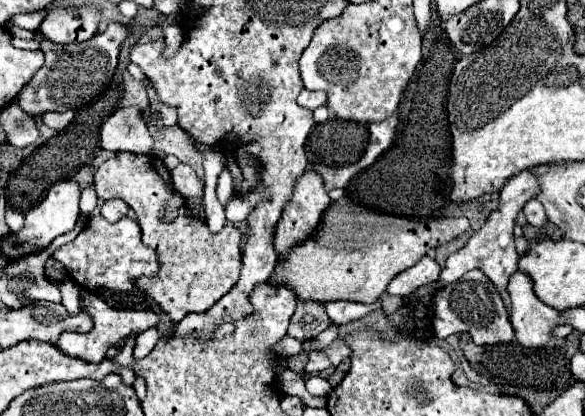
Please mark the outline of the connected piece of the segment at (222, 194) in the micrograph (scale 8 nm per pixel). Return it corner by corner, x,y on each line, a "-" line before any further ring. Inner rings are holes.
225,169
225,171
219,175
219,181
217,181
217,199
219,199
219,203
225,207
225,205
229,203
229,199
231,199
231,195
233,195
231,175
229,175
229,171

